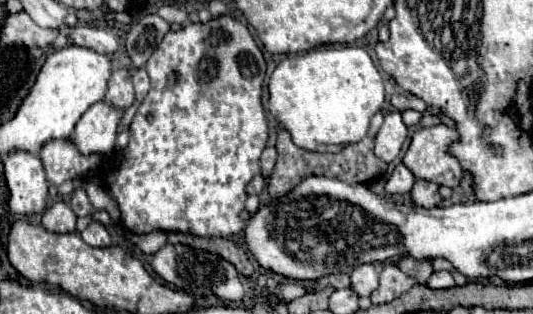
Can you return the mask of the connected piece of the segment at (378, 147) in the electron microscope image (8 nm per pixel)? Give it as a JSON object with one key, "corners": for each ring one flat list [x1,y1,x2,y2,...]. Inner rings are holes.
{"corners":[[389,111,385,115,385,121,375,137,375,155,387,163,391,163,399,151,403,141,407,139,407,127,401,119,399,111]]}

